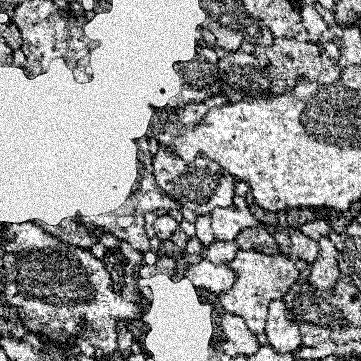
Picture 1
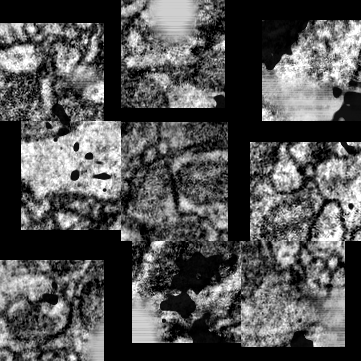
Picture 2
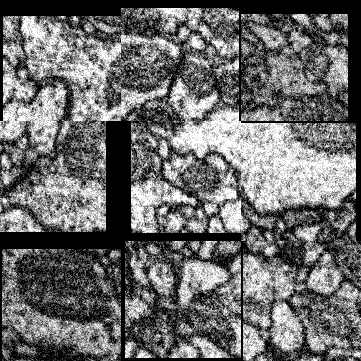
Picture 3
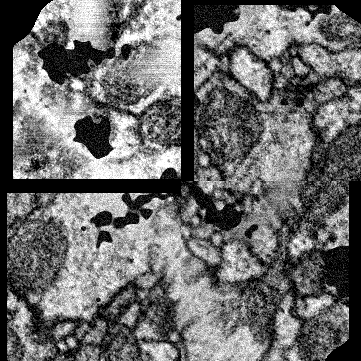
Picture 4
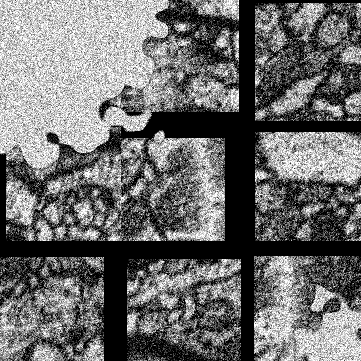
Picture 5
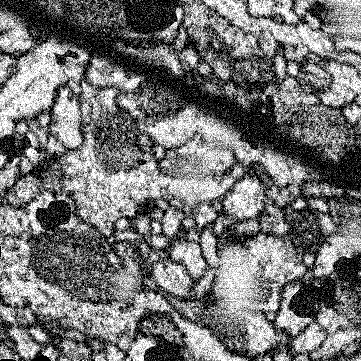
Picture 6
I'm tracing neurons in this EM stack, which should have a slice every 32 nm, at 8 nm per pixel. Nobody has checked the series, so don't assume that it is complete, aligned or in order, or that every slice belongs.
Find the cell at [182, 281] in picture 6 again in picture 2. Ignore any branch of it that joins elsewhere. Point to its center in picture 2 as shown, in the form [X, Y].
[65, 57]

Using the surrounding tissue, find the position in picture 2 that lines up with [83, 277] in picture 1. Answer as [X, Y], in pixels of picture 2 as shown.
[168, 259]

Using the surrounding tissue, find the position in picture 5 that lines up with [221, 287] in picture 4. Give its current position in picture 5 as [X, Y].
[276, 27]

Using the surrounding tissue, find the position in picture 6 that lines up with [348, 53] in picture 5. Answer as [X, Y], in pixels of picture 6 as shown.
[153, 298]

